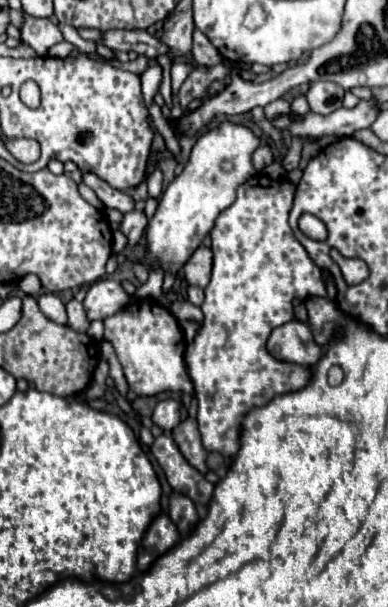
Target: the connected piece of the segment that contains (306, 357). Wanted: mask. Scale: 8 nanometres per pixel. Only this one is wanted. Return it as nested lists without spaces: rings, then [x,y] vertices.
[[[292,320],[280,328],[274,328],[268,340],[268,352],[284,362],[294,362],[302,366],[314,366],[322,350],[314,342],[314,334],[308,324]]]

